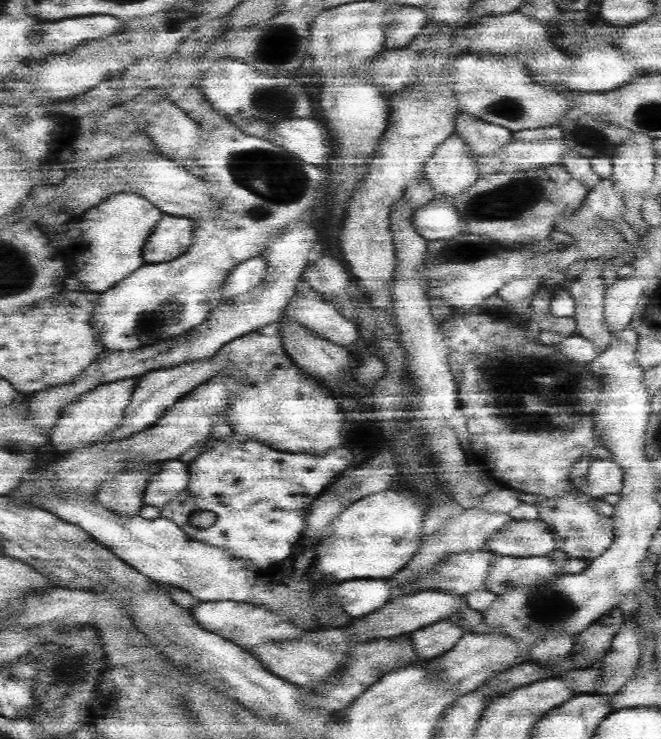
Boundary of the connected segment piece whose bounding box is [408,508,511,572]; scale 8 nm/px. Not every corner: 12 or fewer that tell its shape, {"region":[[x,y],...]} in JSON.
{"region":[[466,510],[423,539],[408,568],[431,569],[485,542],[508,513]]}

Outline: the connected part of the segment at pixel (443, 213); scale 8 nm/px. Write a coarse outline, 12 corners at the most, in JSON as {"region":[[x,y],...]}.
{"region":[[439,200],[411,218],[424,239],[452,238],[465,223]]}

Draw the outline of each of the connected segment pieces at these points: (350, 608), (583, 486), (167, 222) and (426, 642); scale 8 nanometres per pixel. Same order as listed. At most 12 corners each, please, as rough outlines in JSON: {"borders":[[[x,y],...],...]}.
{"borders":[[[350,579],[336,588],[352,617],[379,609],[390,598],[384,580]],[[586,457],[588,473],[573,492],[592,498],[619,494],[624,471],[613,457]],[[165,215],[146,241],[146,262],[174,260],[190,248],[190,217]],[[450,618],[415,630],[422,660],[448,652],[464,630]]]}

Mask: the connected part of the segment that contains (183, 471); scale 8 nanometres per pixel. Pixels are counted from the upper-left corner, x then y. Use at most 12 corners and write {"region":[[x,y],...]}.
{"region":[[164,464],[143,495],[145,506],[164,506],[188,486],[188,466]]}

